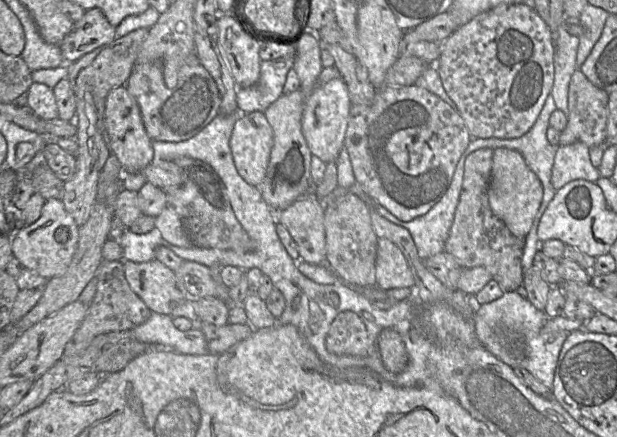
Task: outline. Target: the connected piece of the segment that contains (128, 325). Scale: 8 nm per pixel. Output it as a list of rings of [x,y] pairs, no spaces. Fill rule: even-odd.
[[[102,260],[95,276],[97,278],[95,296],[88,307],[82,324],[73,338],[66,344],[64,356],[75,356],[83,353],[98,335],[132,330],[145,323],[152,313],[143,300],[131,289],[126,278],[123,260]]]

